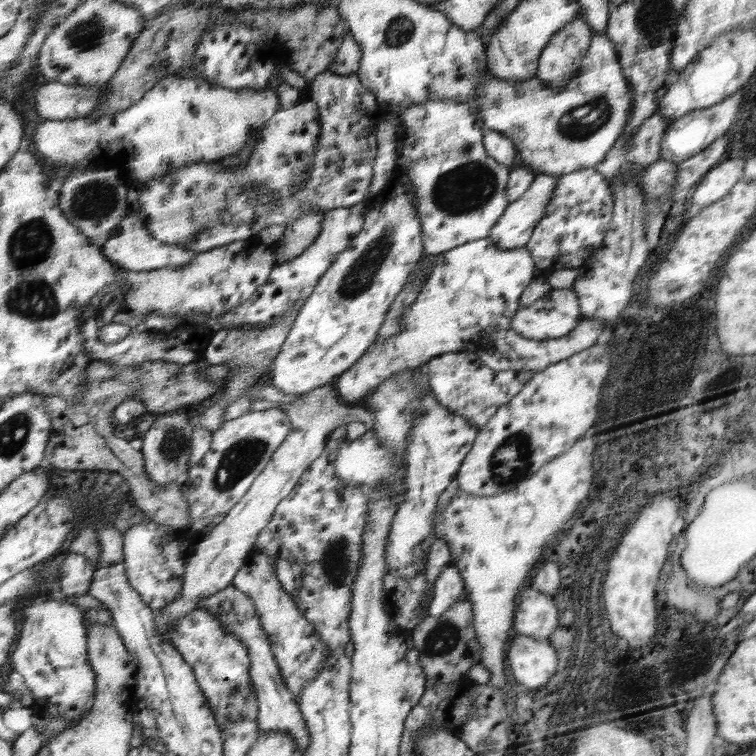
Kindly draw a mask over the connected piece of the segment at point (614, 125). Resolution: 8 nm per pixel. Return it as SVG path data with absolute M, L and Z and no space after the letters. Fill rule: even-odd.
M595 31L583 64L566 90L518 92L514 81L484 76L477 94L483 129L496 130L511 138L526 168L540 175L570 174L598 165L614 148L633 110L628 80L620 72L614 43L606 33ZM516 128L526 134L524 140L515 139Z

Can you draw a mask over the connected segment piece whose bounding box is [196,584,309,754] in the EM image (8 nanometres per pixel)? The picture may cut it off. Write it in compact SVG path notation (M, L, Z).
M232 584L224 590L220 590L212 599L206 598L204 601L201 600L199 604L196 604L196 609L204 609L216 615L217 619L223 622L225 630L228 629L232 634L236 634L248 646L251 657L251 679L259 699L258 717L254 721L258 723L259 730L275 730L290 733L304 754L309 745L306 721L300 712L295 694L287 689L286 683L280 674L278 663L271 649L271 642L263 629L252 599L248 598Z

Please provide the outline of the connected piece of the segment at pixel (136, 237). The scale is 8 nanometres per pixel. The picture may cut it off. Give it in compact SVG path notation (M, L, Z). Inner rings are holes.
M130 209L127 210L128 216L120 222L114 234L108 238L106 244L102 246L103 253L107 255L115 266L123 269L142 272L156 270L167 266L181 267L196 258L198 252L184 249L178 245L166 244L160 239L154 238L151 232L145 227L144 222L136 216Z

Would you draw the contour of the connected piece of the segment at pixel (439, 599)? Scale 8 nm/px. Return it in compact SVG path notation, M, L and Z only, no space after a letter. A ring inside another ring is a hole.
M450 565L438 575L434 582L433 598L428 606L428 614L433 617L446 612L452 604L464 597L466 584L459 570Z

